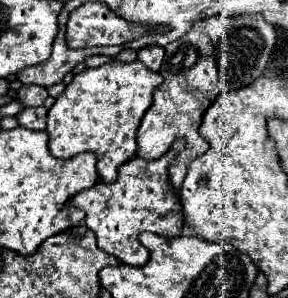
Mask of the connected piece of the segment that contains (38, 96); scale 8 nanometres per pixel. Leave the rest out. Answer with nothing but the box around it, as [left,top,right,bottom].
[16,84,44,106]

